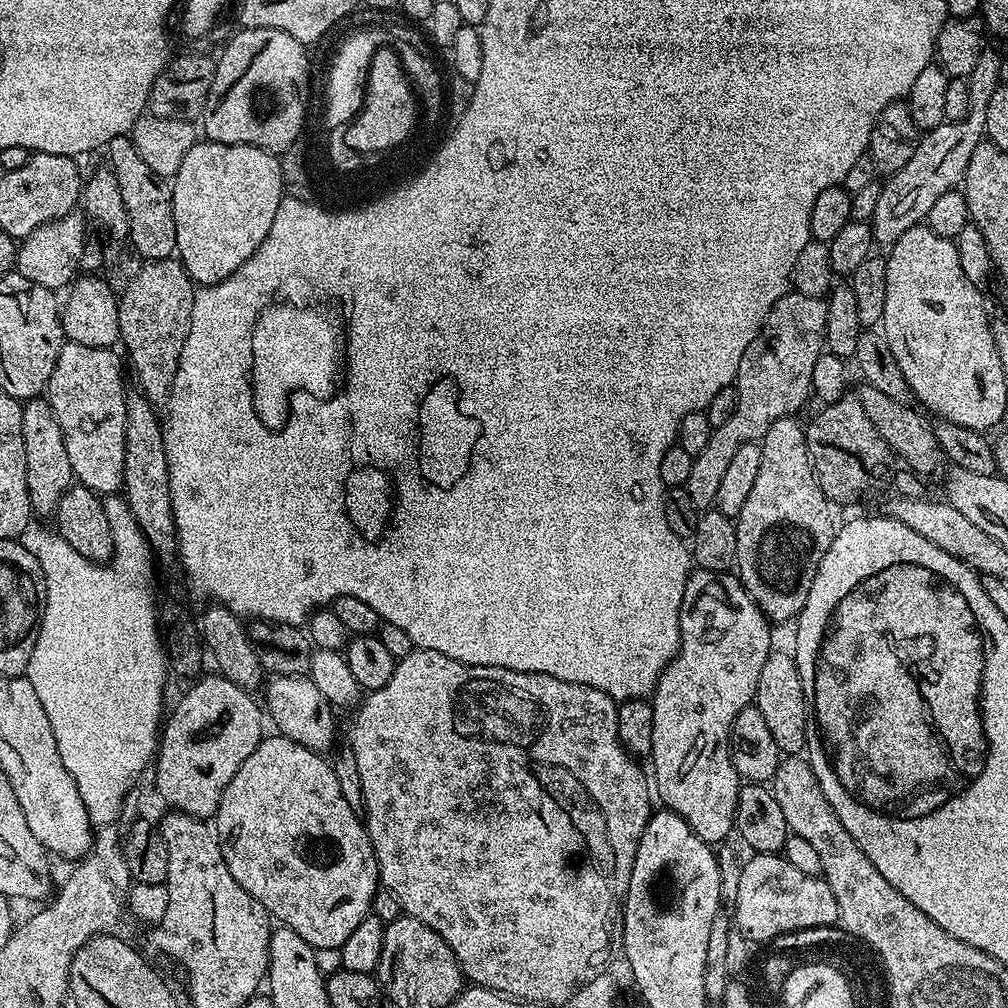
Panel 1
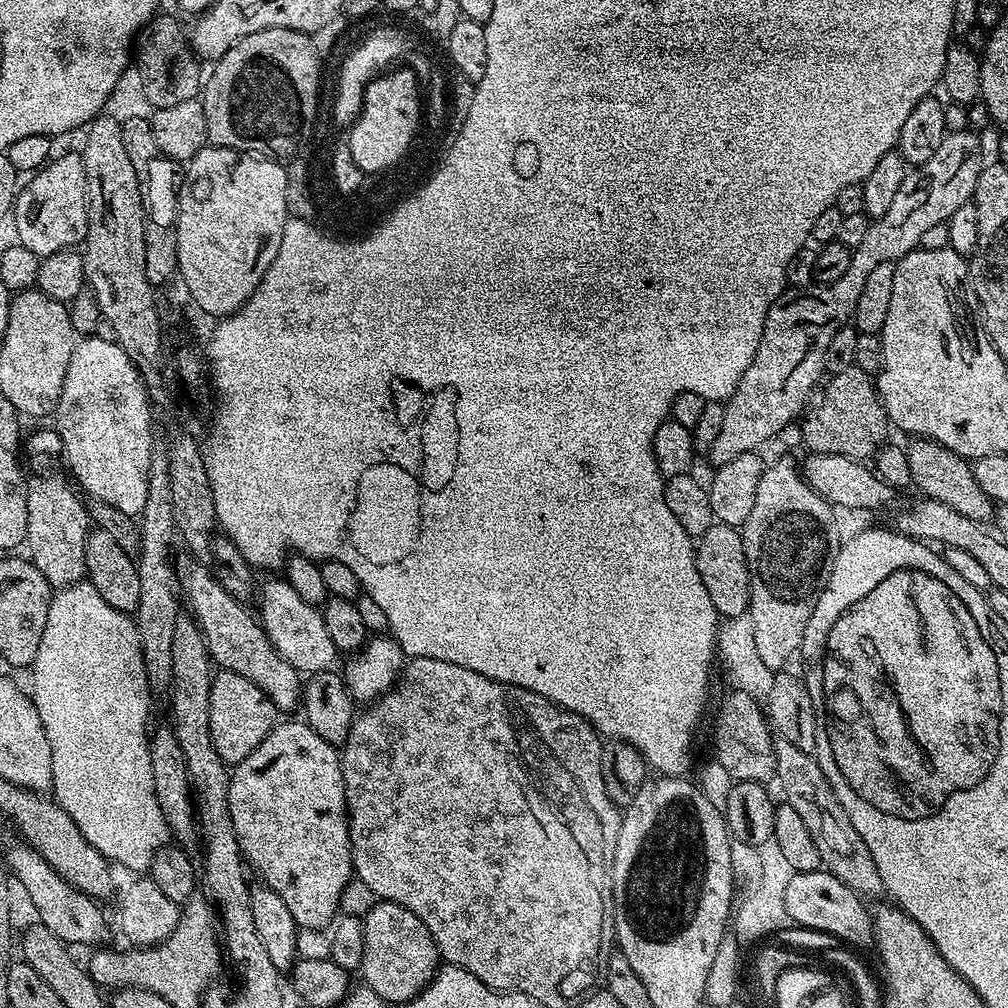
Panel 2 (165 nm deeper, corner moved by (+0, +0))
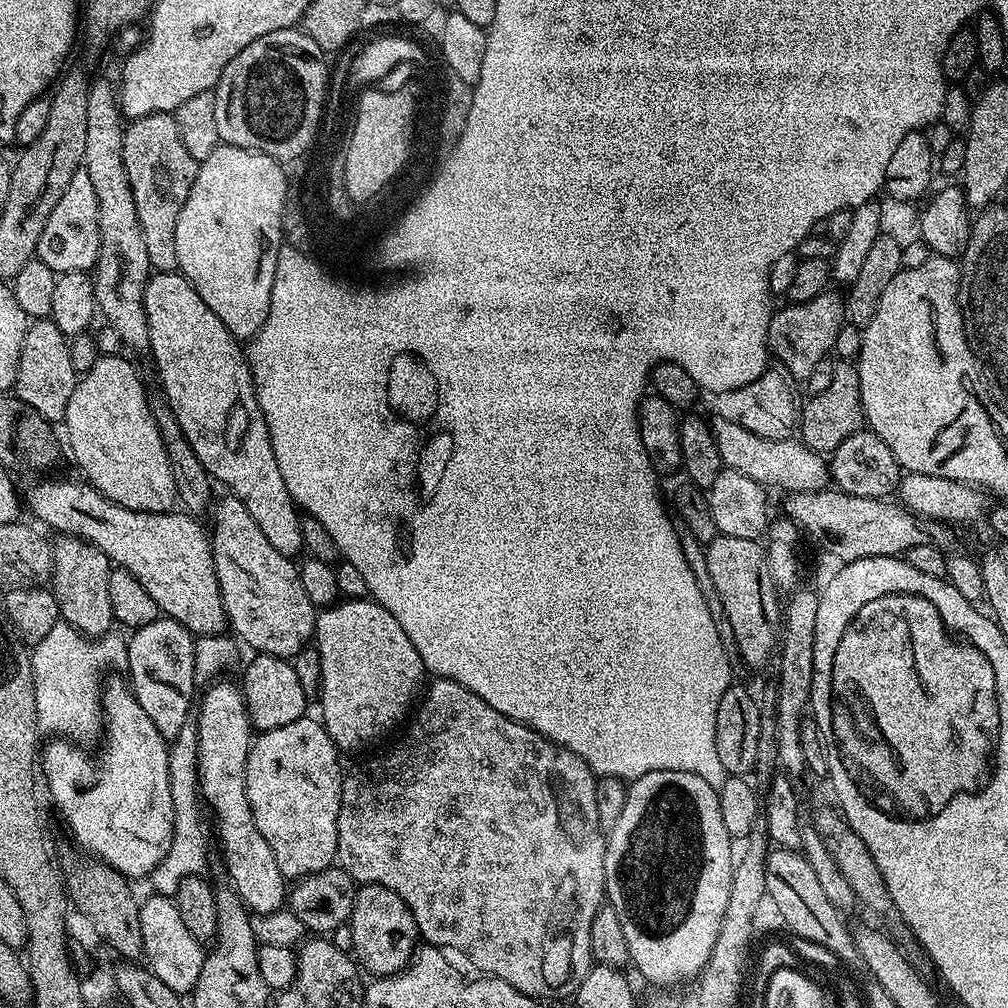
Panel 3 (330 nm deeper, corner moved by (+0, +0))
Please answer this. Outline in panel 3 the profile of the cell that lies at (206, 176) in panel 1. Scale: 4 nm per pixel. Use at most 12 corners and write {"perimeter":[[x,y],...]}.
{"perimeter":[[221,142],[174,230],[237,340],[266,322],[285,165]]}

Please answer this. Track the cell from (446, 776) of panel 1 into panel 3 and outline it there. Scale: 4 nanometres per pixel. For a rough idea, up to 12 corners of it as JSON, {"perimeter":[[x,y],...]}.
{"perimeter":[[458,682],[344,776],[335,863],[575,997],[598,777]]}

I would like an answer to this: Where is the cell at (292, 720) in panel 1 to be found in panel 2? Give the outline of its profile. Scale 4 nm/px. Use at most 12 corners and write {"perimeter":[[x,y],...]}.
{"perimeter":[[179,565],[187,611],[217,669],[281,713],[302,676],[209,565]]}

